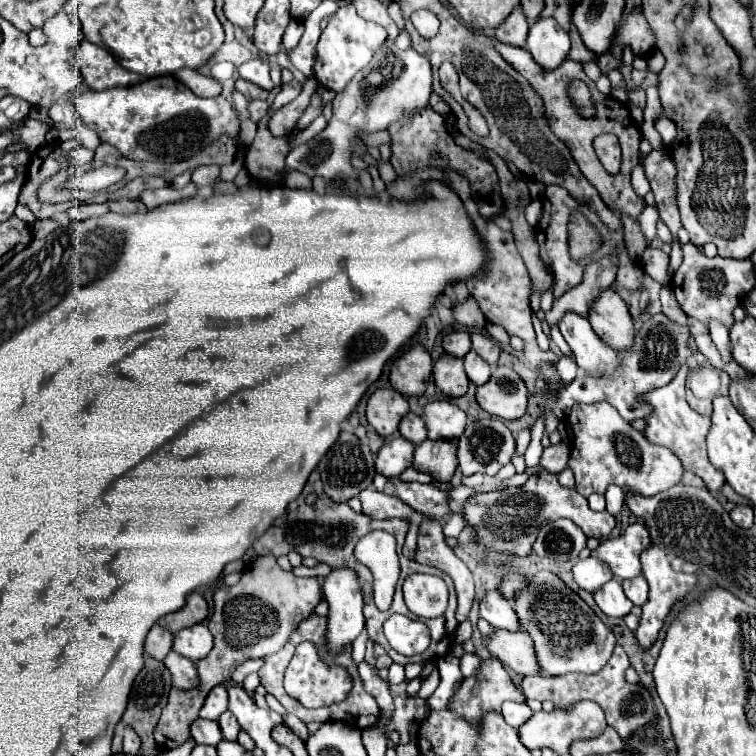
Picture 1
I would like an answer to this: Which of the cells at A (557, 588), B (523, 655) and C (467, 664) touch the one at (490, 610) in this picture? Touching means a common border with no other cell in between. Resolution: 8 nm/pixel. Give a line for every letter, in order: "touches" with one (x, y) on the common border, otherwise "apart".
A: touches (517, 617)
B: touches (509, 630)
C: apart

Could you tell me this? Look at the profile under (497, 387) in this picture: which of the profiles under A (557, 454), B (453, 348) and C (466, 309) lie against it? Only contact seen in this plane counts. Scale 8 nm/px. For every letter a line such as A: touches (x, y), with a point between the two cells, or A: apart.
A: apart
B: apart
C: apart

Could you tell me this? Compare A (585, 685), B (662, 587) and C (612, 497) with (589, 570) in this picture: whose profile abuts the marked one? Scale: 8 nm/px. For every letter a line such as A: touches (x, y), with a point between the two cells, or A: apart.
A: apart
B: apart
C: apart

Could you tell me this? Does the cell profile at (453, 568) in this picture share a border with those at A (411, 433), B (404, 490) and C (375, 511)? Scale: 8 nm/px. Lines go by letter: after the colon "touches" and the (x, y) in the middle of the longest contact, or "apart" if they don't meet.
A: apart
B: touches (433, 519)
C: touches (417, 538)

